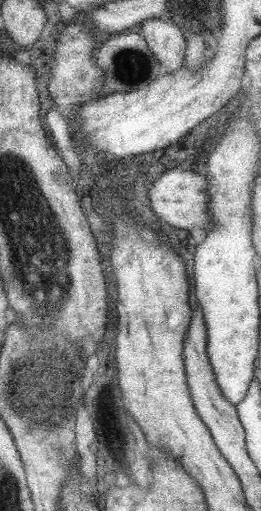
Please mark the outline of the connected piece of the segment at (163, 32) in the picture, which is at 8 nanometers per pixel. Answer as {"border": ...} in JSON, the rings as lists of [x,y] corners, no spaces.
{"border":[[[164,16],[149,18],[141,25],[141,35],[145,38],[150,51],[160,61],[160,65],[164,67],[164,72],[170,73],[180,69],[186,50],[183,31],[172,22],[166,21]]]}

